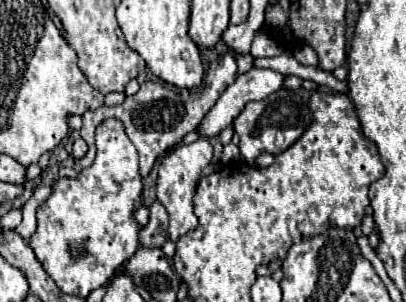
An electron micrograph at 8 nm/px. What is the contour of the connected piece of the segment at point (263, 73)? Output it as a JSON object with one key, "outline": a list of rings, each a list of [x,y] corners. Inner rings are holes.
{"outline":[[[252,68],[250,72],[240,74],[236,82],[226,88],[226,92],[218,98],[214,108],[202,120],[200,124],[202,134],[204,136],[220,134],[226,126],[232,124],[232,120],[250,100],[266,98],[272,92],[284,88],[284,78],[286,78],[284,74],[264,68]]]}

